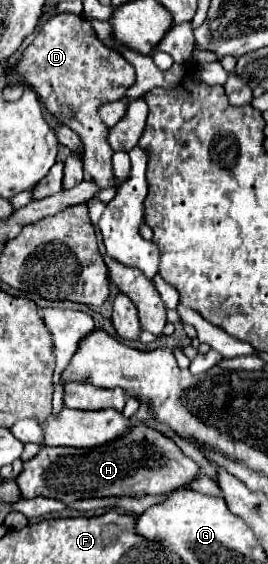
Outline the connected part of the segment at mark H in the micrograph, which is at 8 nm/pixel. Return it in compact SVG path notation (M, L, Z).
M134 422L126 436L102 444L100 448L64 448L64 446L42 446L40 452L24 462L22 474L16 478L24 498L46 496L56 498L64 504L82 498L106 498L106 496L142 496L166 494L188 486L200 476L200 468L190 460L172 438Z

